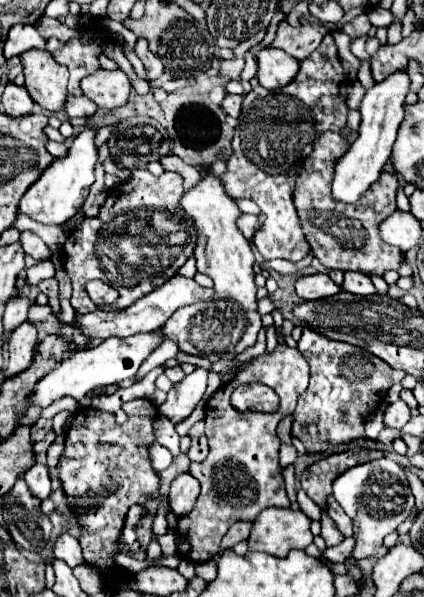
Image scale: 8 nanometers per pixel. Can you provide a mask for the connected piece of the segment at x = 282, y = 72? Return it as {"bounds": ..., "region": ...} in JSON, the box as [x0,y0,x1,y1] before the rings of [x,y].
{"bounds":[257,47,299,89],"region":[[[263,47],[257,53],[257,79],[265,89],[287,85],[299,71],[299,61],[281,49]]]}

